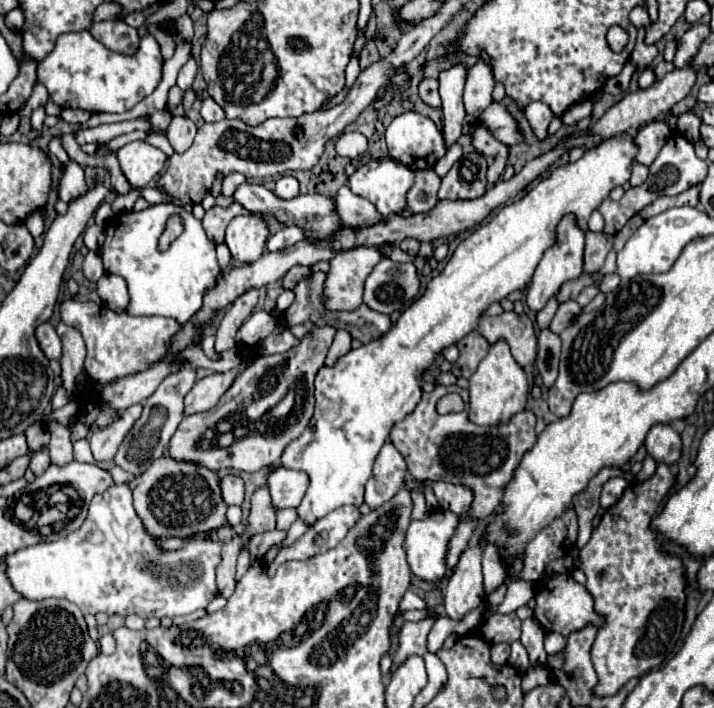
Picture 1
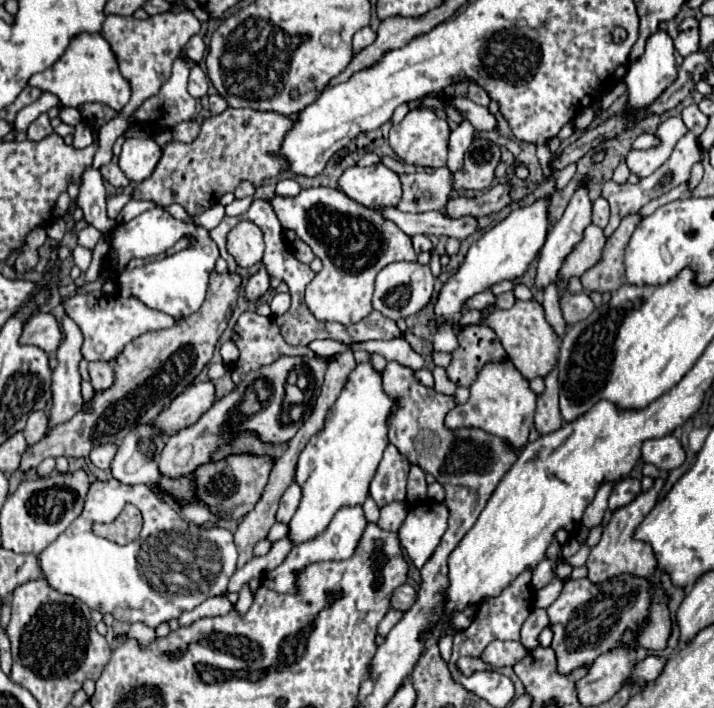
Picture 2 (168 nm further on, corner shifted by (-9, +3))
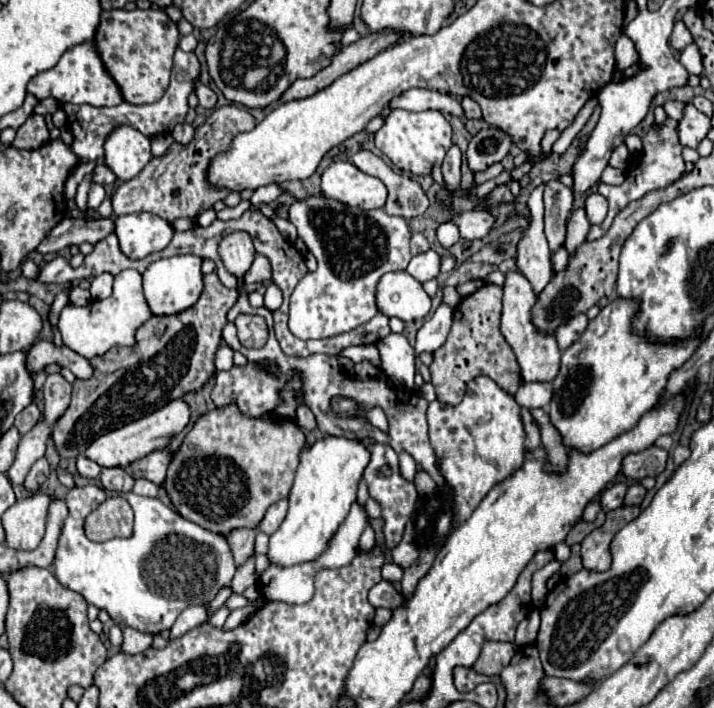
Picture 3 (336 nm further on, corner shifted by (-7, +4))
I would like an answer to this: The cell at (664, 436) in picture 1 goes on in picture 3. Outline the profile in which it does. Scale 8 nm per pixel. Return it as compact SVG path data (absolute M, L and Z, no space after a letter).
M648 447L640 453L630 453L622 461L620 473L628 479L644 479L644 477L658 477L666 467L668 451L660 447Z

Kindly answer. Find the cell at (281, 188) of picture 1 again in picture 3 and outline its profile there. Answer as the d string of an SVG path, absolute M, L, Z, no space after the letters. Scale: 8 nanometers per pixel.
M264 185L264 187L258 187L252 197L250 197L250 209L260 209L260 205L264 203L272 203L276 201L278 197L282 195L282 189L278 185Z

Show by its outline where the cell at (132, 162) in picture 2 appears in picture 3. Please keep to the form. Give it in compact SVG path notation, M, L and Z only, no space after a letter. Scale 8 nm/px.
M118 125L104 141L104 163L120 181L136 177L150 159L150 139L130 125Z

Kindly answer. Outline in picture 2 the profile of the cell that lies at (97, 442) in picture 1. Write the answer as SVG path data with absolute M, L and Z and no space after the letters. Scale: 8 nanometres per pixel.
M102 444L102 446L96 446L96 448L92 448L92 452L90 452L90 460L92 460L92 464L96 464L98 468L110 468L110 464L112 464L112 460L114 460L114 456L116 456L116 444Z

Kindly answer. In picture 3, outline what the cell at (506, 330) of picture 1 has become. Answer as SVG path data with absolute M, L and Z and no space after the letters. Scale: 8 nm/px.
M508 271L504 281L504 311L502 311L502 335L510 343L510 347L516 353L516 359L522 369L524 381L552 381L558 375L558 363L560 363L560 349L556 345L556 339L552 335L540 335L536 327L530 323L530 307L534 305L534 289L530 287L528 279L518 271Z

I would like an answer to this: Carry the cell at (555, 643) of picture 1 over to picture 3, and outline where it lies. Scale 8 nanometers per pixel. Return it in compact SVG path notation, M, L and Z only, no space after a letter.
M532 611L516 629L516 645L522 647L526 643L534 643L536 635L538 635L538 623L540 623L540 617L538 617L538 611Z

